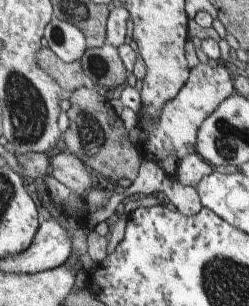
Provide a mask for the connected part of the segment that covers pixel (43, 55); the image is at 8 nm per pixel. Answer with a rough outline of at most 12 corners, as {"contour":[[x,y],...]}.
{"contour":[[40,48],[36,63],[62,90],[89,84],[81,60],[66,64]]}

